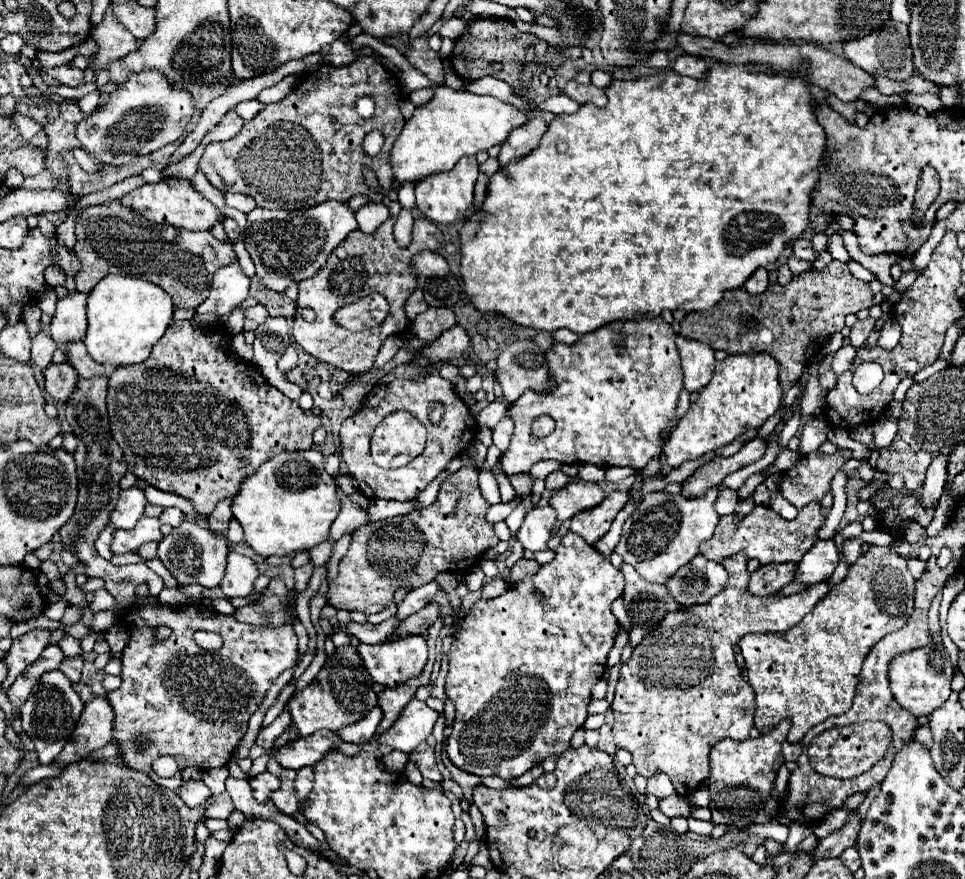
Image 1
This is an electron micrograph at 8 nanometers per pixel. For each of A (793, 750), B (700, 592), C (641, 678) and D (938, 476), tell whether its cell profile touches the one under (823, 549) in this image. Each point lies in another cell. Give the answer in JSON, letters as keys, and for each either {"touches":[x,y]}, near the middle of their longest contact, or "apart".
{"A":"apart","B":"apart","C":{"touches":[817,583]},"D":"apart"}

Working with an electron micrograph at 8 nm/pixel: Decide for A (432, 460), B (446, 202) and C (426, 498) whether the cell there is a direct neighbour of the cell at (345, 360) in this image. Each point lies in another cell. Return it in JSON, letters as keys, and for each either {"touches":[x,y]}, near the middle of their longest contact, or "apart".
{"A":"apart","B":{"touches":[432,221]},"C":"apart"}

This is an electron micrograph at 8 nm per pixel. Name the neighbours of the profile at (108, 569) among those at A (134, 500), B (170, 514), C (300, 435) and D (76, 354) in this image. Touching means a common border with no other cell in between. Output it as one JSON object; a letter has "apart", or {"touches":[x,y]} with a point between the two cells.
{"A":{"touches":[113,506]},"B":"apart","C":{"touches":[109,427]},"D":{"touches":[92,378]}}

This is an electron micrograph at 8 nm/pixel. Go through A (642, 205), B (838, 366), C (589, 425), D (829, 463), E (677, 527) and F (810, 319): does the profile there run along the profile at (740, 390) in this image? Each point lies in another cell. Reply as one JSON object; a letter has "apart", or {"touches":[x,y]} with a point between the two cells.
{"A":"apart","B":"apart","C":{"touches":[663,449]},"D":"apart","E":"apart","F":{"touches":[766,353]}}

